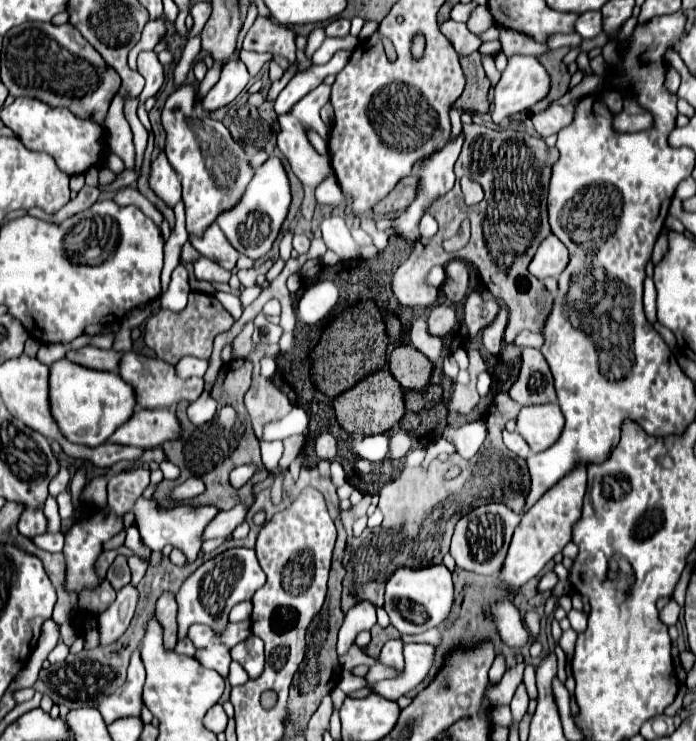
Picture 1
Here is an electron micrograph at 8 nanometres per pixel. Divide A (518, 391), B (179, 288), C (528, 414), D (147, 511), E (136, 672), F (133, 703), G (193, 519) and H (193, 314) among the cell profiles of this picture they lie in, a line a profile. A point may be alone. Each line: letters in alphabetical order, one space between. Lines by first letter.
A
B
C
D G
E F
H

